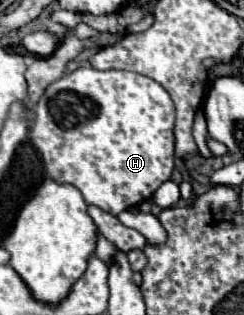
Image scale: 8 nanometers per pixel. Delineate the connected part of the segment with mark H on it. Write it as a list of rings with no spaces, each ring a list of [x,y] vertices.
[[[78,68],[66,76],[62,76],[60,80],[52,82],[44,96],[38,100],[36,104],[36,120],[32,124],[32,132],[30,132],[30,138],[32,138],[32,144],[36,146],[36,150],[40,152],[44,164],[46,164],[46,172],[48,176],[58,182],[58,184],[72,184],[76,186],[86,204],[94,204],[106,212],[112,212],[114,216],[118,216],[120,212],[124,210],[130,210],[130,208],[136,208],[138,204],[142,204],[144,200],[152,198],[152,194],[156,192],[156,188],[170,180],[170,174],[174,170],[174,120],[176,120],[176,112],[174,112],[174,102],[170,98],[170,94],[158,84],[154,82],[152,78],[148,76],[142,76],[142,74],[136,74],[136,72],[124,72],[124,70],[108,70],[108,72],[100,72],[100,70],[94,70],[94,68]]]

